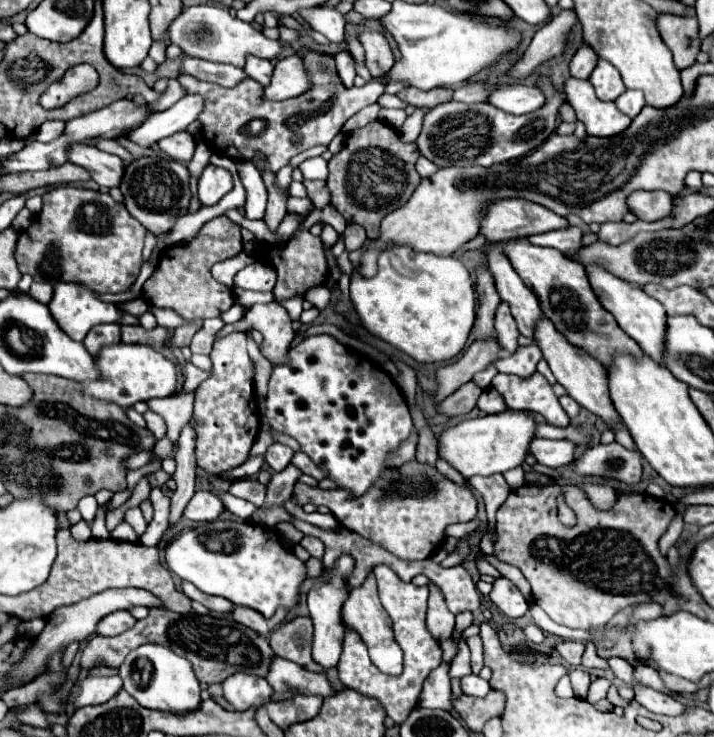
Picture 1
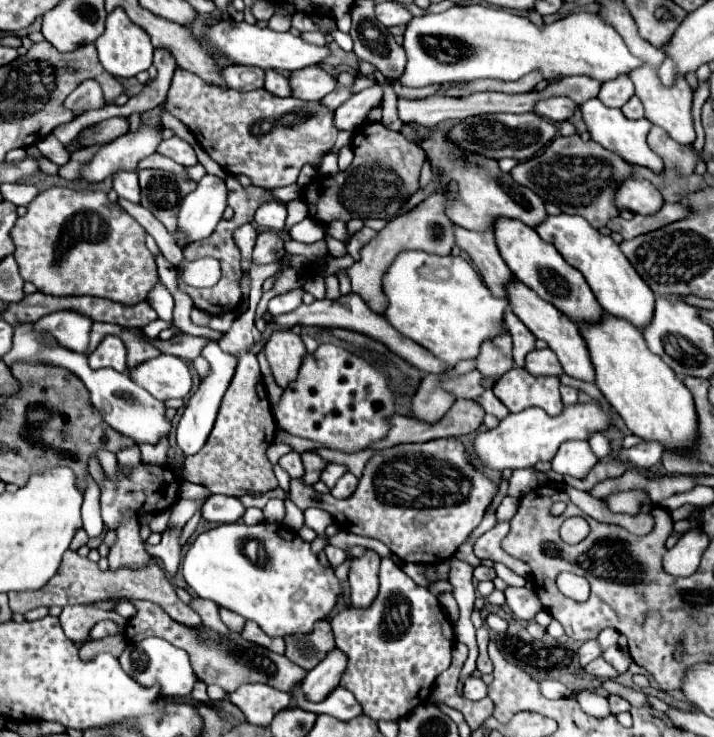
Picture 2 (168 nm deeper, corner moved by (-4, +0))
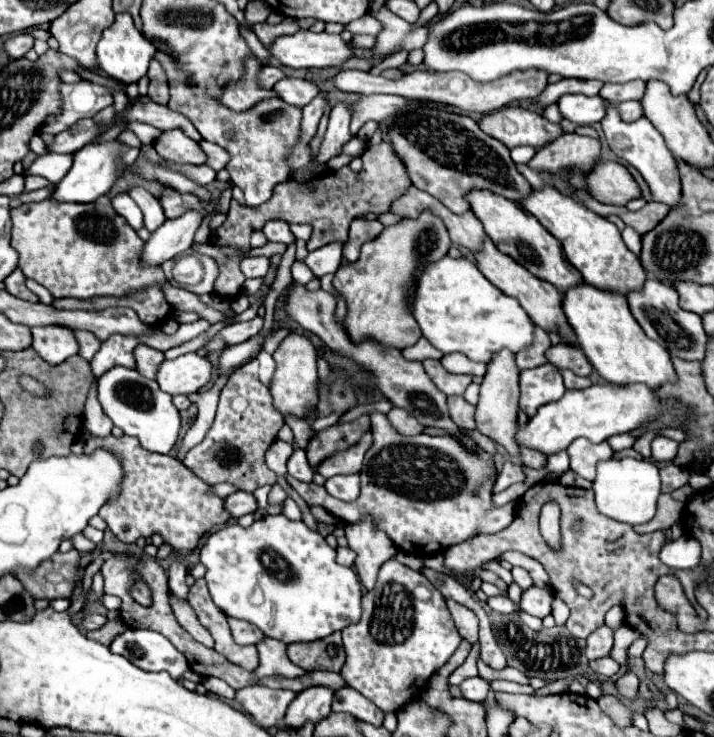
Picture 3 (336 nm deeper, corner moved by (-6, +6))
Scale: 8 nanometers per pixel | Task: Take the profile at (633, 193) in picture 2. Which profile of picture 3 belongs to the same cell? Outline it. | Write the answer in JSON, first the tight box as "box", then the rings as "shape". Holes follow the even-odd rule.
{"box":[585,161,641,205],"shape":[[[599,161],[599,165],[585,175],[585,183],[591,197],[599,203],[627,205],[631,199],[641,197],[635,179],[615,161]]]}

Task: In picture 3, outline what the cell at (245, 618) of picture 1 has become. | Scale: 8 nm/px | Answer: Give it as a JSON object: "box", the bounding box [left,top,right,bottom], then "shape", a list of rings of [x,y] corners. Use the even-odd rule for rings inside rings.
{"box":[253,637,305,679],"shape":[[[265,637],[259,645],[257,651],[261,655],[261,665],[253,671],[255,679],[263,679],[263,677],[287,677],[287,679],[295,679],[295,677],[303,677],[305,671],[301,667],[297,667],[295,663],[289,661],[287,657],[287,645],[283,645],[281,641],[269,639]]]}

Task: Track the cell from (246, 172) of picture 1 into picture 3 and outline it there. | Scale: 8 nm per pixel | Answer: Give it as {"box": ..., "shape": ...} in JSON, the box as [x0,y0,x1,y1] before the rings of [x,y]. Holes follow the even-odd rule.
{"box":[263,221,295,245],"shape":[[[269,221],[265,227],[263,227],[263,233],[267,237],[267,241],[273,241],[273,243],[283,243],[283,245],[291,245],[295,241],[293,233],[289,231],[289,225],[285,221]]]}

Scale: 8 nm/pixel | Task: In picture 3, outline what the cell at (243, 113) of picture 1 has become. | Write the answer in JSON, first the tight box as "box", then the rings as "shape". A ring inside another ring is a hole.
{"box":[155,53,301,207],"shape":[[[157,53],[155,59],[161,63],[169,81],[169,107],[189,117],[205,141],[217,143],[229,151],[231,161],[227,165],[227,171],[231,173],[233,185],[237,185],[245,193],[247,205],[257,207],[265,203],[273,195],[273,187],[289,179],[287,169],[283,169],[283,153],[287,153],[287,149],[295,145],[295,137],[299,135],[301,109],[287,105],[283,99],[275,99],[263,101],[263,105],[255,105],[255,109],[249,109],[247,113],[235,113],[217,101],[197,97],[191,87],[183,85],[179,67],[175,65],[175,61],[171,61],[171,57]]]}

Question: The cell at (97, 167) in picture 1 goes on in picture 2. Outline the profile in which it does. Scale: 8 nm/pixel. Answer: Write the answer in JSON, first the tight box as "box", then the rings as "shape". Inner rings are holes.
{"box":[111,169,139,203],"shape":[[[121,169],[121,171],[115,171],[111,175],[111,179],[113,179],[113,189],[117,191],[119,197],[125,197],[133,203],[139,203],[139,183],[137,183],[135,171]]]}

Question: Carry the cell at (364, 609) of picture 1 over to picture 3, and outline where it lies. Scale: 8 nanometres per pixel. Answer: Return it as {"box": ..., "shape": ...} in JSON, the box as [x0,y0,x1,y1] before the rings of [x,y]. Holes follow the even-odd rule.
{"box":[345,515,399,591],"shape":[[[371,515],[363,517],[357,523],[345,525],[345,537],[349,541],[349,547],[357,553],[357,559],[355,559],[357,575],[365,585],[365,589],[371,591],[375,585],[379,567],[391,557],[395,557],[399,549],[387,537],[387,533],[377,529],[377,523],[371,519]]]}

